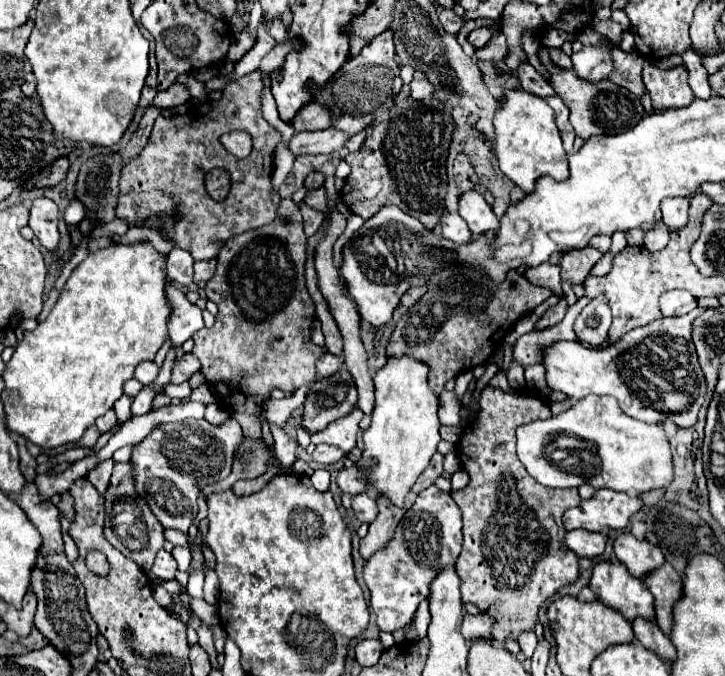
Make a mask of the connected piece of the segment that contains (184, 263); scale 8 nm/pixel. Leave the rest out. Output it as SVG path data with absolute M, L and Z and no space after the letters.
M171 249L167 255L167 275L181 285L189 285L193 281L193 257L183 249Z

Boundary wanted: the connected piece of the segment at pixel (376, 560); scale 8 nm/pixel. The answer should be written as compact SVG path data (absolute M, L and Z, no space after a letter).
M431 485L417 495L413 507L399 523L391 545L387 545L383 551L377 551L365 563L363 579L371 591L371 607L377 615L377 625L381 631L393 633L413 619L419 603L429 595L427 583L437 575L437 571L459 557L461 527L461 511L453 503L451 493Z

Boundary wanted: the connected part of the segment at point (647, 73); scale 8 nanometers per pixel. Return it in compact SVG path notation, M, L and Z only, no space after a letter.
M647 61L643 67L643 83L657 109L687 107L695 101L695 93L689 87L689 73L683 65L663 71L653 61Z

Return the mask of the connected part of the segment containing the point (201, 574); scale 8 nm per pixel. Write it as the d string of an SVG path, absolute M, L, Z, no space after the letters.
M199 569L189 577L189 595L191 597L203 599L203 579L205 579L205 569Z

